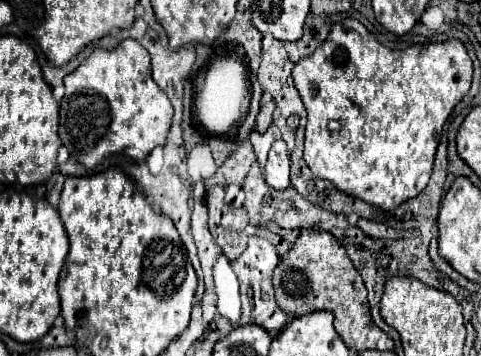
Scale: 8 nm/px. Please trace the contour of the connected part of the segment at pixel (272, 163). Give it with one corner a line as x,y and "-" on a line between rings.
277,140
271,150
269,150
269,158
265,164
265,182
275,188
275,190
285,190
289,186
289,152
287,152
287,144
283,140

